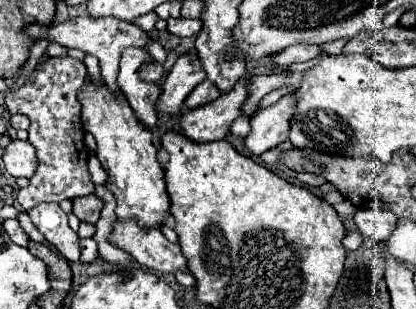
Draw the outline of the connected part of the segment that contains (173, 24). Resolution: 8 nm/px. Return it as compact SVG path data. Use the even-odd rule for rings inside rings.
M185 17L167 19L167 31L177 37L195 37L199 33L199 29L201 29L199 19L185 19Z

